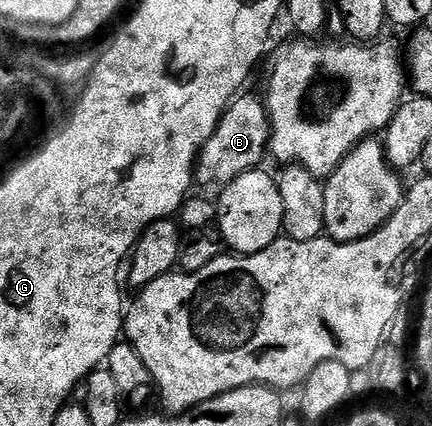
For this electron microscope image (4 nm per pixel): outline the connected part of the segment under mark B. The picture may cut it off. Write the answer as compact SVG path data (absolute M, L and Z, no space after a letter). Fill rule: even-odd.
M236 96L228 105L220 119L219 125L213 131L199 151L197 173L200 178L207 181L220 181L220 186L227 186L233 179L237 179L242 173L250 173L258 170L259 165L269 153L271 144L271 120L267 114L266 104L255 97Z

